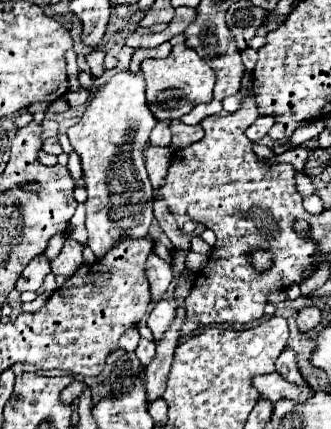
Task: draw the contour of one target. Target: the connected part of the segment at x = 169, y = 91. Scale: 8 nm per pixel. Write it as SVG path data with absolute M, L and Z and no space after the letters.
M184 44L172 48L170 56L164 60L144 60L142 72L146 78L146 104L156 120L174 120L188 114L196 104L212 100L212 88L216 82L214 70Z

